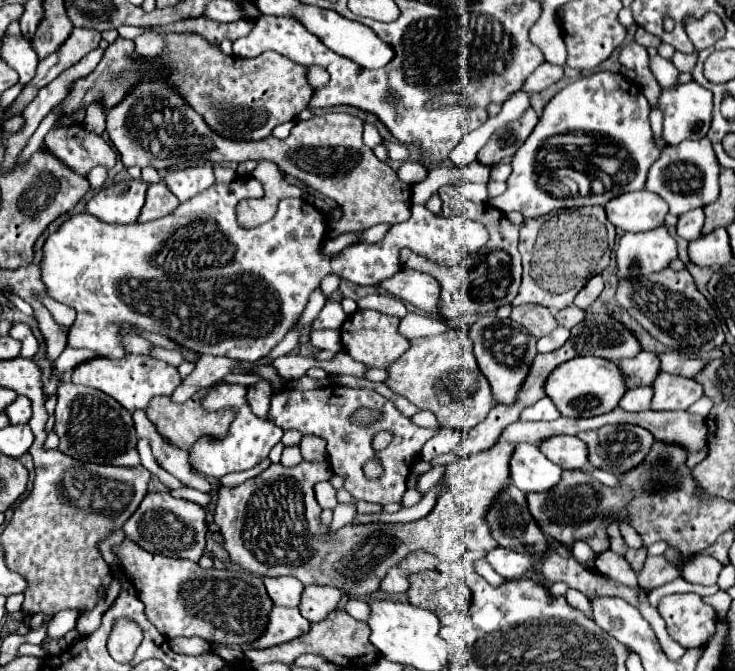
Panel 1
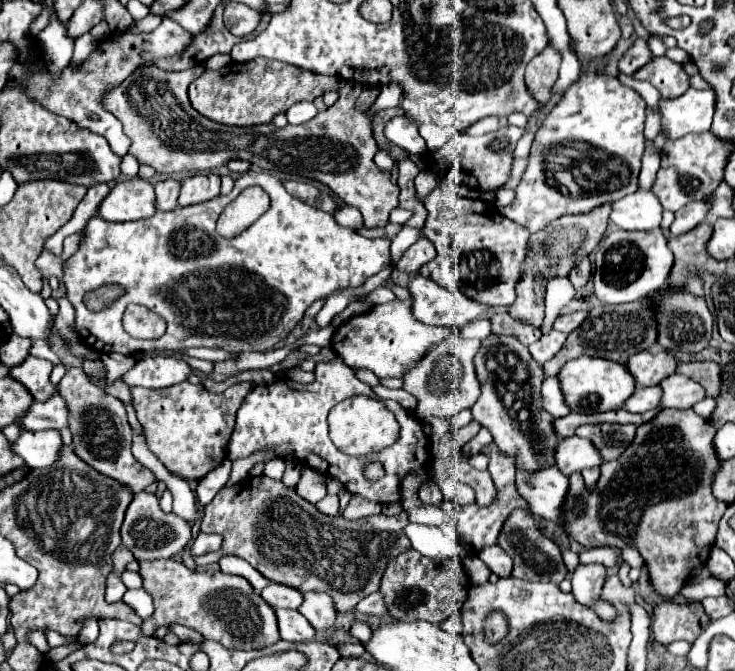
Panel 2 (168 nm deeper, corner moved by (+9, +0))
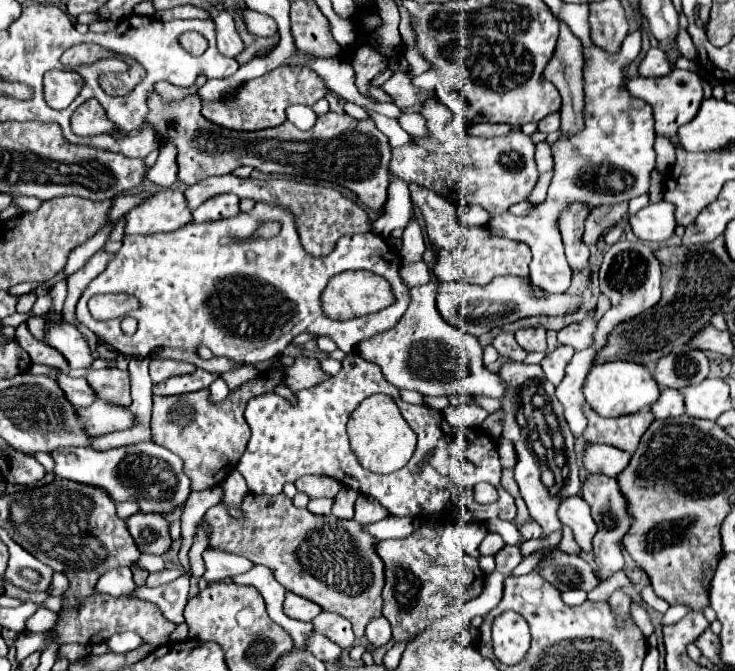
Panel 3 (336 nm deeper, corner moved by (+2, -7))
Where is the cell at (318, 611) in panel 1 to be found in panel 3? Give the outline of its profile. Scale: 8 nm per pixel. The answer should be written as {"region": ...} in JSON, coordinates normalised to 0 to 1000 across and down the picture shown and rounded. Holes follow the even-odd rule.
{"region":[[[437,912],[426,924],[426,936],[439,948],[445,948],[448,954],[453,954],[456,960],[461,960],[464,966],[478,966],[483,957],[483,945],[469,918],[459,918],[453,912]]]}

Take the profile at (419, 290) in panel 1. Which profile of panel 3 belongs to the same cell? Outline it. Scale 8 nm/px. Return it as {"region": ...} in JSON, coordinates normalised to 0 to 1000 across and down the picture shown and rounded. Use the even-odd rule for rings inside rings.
{"region":[[[676,411],[660,426],[630,423],[630,420],[605,420],[595,435],[595,462],[603,477],[614,486],[622,486],[627,495],[654,501],[671,489],[703,480],[717,471],[771,471],[785,465],[790,456],[790,441],[785,438],[755,438],[744,444],[731,444],[722,432],[720,414],[709,411]]]}

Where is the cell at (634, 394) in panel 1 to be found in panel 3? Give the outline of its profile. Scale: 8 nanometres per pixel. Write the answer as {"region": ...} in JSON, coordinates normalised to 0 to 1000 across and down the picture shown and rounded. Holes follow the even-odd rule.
{"region":[[[899,578],[899,590],[897,596],[886,605],[886,614],[891,617],[891,623],[918,623],[932,617],[932,599],[924,581],[913,581],[913,578]]]}

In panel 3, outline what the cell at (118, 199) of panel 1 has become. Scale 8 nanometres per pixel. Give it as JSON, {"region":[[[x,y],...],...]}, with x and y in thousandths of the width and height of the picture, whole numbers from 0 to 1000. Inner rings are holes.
{"region":[[[216,283],[200,301],[181,310],[173,319],[173,349],[205,349],[235,346],[263,331],[260,310],[244,283]]]}

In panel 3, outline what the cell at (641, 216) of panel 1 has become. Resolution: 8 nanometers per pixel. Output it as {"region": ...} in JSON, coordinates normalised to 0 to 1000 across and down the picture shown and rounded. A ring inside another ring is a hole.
{"region":[[[894,301],[880,304],[872,310],[864,322],[856,328],[861,349],[880,361],[907,361],[913,352],[918,352],[918,310],[910,301]]]}

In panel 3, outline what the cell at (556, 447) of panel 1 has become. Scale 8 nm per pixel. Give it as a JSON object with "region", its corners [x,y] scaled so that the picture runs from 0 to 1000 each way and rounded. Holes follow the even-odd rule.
{"region":[[[804,662],[796,671],[793,692],[807,706],[823,709],[842,709],[859,686],[859,674],[848,674],[829,662]]]}

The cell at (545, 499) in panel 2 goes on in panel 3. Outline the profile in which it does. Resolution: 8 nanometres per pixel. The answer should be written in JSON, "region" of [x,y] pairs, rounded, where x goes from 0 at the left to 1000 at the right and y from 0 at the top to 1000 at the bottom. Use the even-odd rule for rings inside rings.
{"region":[[[790,739],[769,742],[761,754],[761,772],[780,790],[782,805],[788,808],[793,823],[807,823],[807,799],[812,796],[812,781],[804,772],[799,748]]]}

